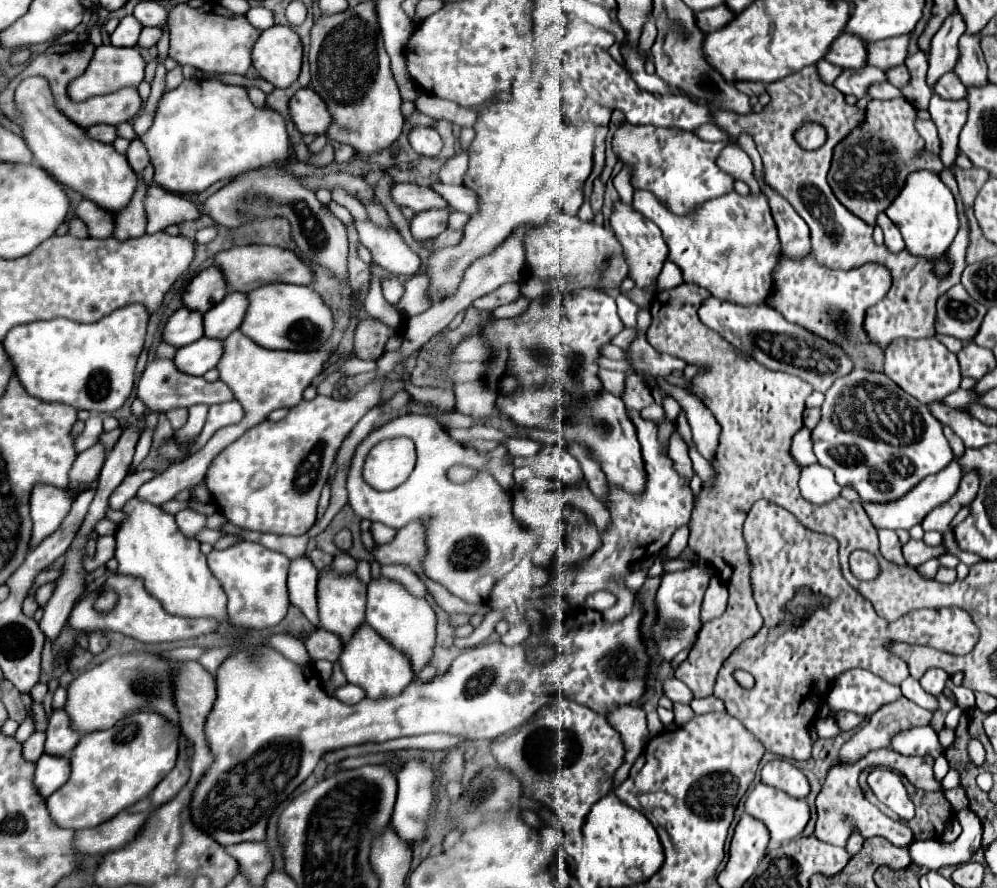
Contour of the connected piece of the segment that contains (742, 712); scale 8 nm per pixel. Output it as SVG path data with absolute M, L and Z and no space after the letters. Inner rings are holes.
M757 500L745 520L743 534L751 564L753 598L765 626L727 658L719 670L713 696L725 704L727 714L741 720L767 752L793 760L807 760L811 756L813 740L809 728L827 700L831 682L849 668L867 668L891 684L905 680L907 666L889 652L889 642L924 644L951 654L967 654L973 650L973 622L959 608L913 610L895 622L879 618L871 602L841 576L837 540L805 530L797 518L781 506L769 500ZM827 580L839 582L839 590L827 608L817 608L813 616L805 620L783 610L783 606L793 600L797 586L809 586L811 592ZM735 670L749 672L755 678L755 686L749 690L741 688L733 678Z

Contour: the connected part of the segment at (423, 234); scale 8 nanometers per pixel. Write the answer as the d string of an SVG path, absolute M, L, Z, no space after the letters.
M425 210L411 218L411 234L415 240L431 240L447 228L447 210Z

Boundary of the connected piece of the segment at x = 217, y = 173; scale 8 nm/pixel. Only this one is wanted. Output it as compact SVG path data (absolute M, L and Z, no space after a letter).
M183 80L175 90L165 92L157 104L155 122L141 140L155 168L155 182L177 194L197 194L217 180L233 178L243 170L267 166L269 162L289 156L289 136L283 116L267 108L255 108L243 86L229 86L217 80Z

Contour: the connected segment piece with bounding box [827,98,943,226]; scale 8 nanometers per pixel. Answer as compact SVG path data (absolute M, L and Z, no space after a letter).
M905 98L869 100L867 122L835 146L831 170L827 176L829 186L837 200L851 214L871 226L875 226L877 214L887 210L887 206L895 200L897 192L903 188L905 178L911 172L923 168L941 172L943 168L939 156L925 150L925 140L913 128L913 120L915 108Z

